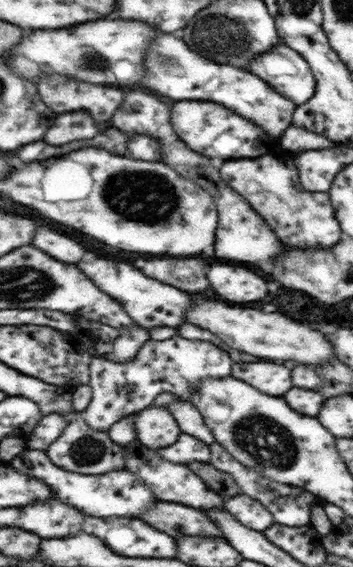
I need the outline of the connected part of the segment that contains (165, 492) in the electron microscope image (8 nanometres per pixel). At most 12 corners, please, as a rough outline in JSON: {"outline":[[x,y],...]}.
{"outline":[[138,440],[126,445],[134,471],[160,501],[225,508],[186,465],[163,460]]}

